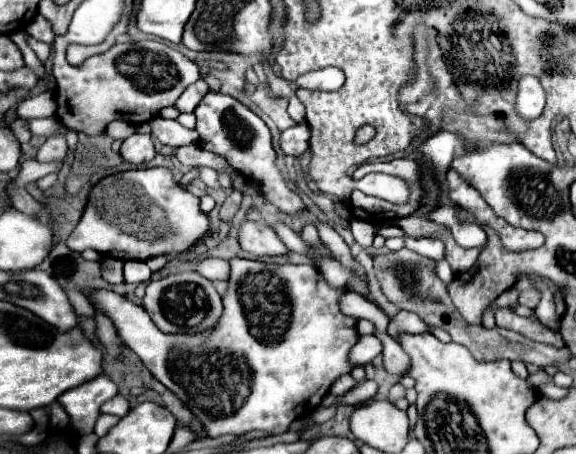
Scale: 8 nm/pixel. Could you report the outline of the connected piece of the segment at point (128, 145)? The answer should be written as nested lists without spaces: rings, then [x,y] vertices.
[[[135,133],[121,145],[121,155],[125,161],[131,161],[135,165],[145,165],[155,157],[155,147],[151,141],[151,135]]]

